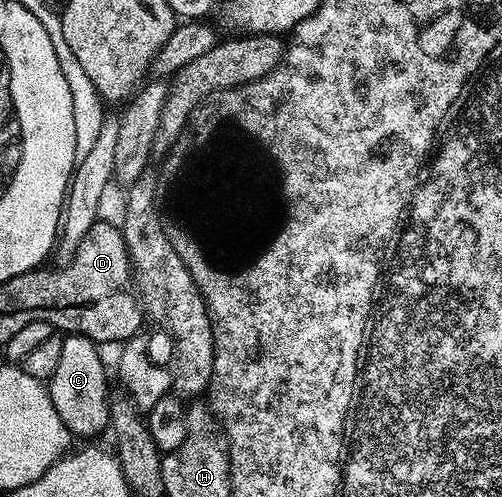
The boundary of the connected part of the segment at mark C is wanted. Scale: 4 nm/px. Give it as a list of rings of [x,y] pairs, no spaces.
[[[76,333],[66,334],[63,338],[63,350],[59,353],[59,365],[55,365],[55,373],[47,381],[51,405],[55,405],[55,413],[67,425],[70,436],[97,435],[101,430],[109,427],[109,379],[105,376],[105,363],[101,360],[102,348],[85,335]]]

